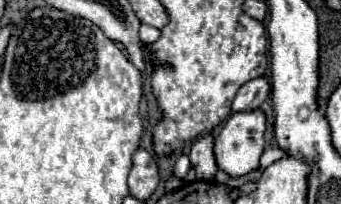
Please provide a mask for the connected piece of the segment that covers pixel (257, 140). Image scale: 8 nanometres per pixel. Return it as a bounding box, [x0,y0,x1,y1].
[214,109,266,177]

